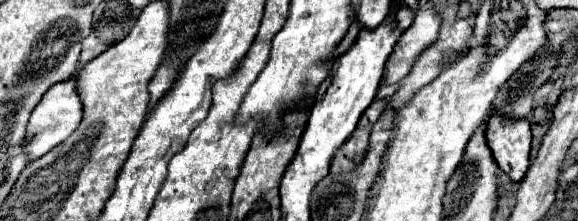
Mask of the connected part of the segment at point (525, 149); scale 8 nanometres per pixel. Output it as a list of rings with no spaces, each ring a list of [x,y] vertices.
[[[499,112],[487,122],[487,144],[497,166],[515,182],[523,180],[529,168],[531,130],[527,120],[509,120]]]

